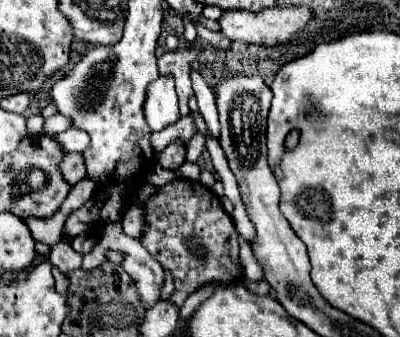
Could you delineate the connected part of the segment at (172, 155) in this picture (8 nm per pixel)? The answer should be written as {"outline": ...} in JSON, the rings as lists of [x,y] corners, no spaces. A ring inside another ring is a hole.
{"outline":[[[180,141],[170,143],[162,153],[158,153],[158,163],[160,163],[164,169],[176,171],[184,161],[186,161],[186,147],[184,147]]]}

